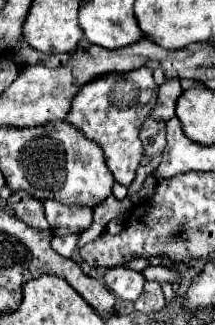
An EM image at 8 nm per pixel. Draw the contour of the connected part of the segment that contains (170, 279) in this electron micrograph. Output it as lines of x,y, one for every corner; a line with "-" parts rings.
157,265
157,267
147,267
143,271
143,275
147,277
147,281
157,281
157,283
181,283
181,275
175,271
175,269
169,269
165,265

